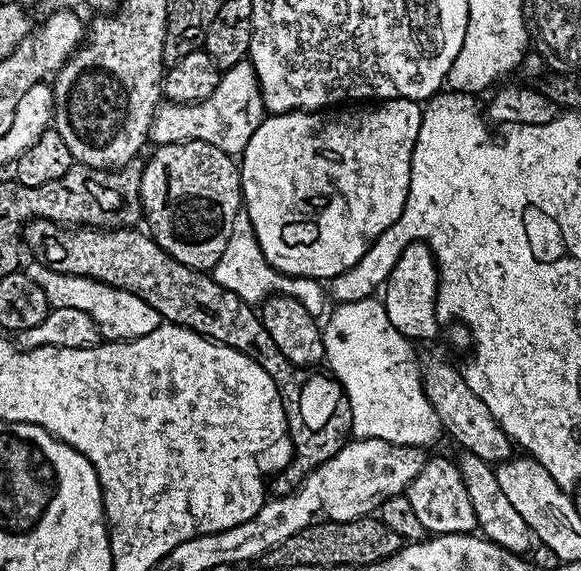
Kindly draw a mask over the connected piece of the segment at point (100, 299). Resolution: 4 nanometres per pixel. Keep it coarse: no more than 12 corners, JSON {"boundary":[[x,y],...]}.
{"boundary":[[34,261],[26,275],[51,307],[85,313],[108,340],[159,327],[153,305]]}

